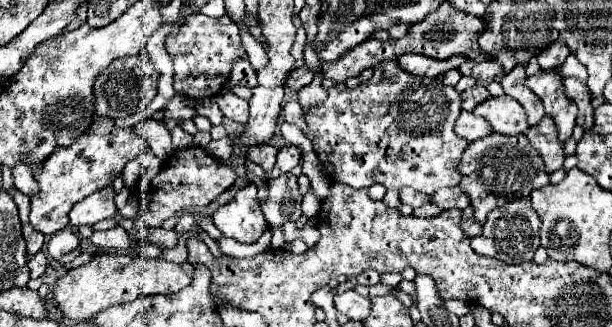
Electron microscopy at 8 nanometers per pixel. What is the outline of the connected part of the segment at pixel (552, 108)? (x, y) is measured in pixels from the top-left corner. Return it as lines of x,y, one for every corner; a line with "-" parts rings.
542,70
540,74
528,76
526,86
542,100
546,114
550,114
558,126
560,142
566,142
572,136
576,104
564,94
562,76
556,70

